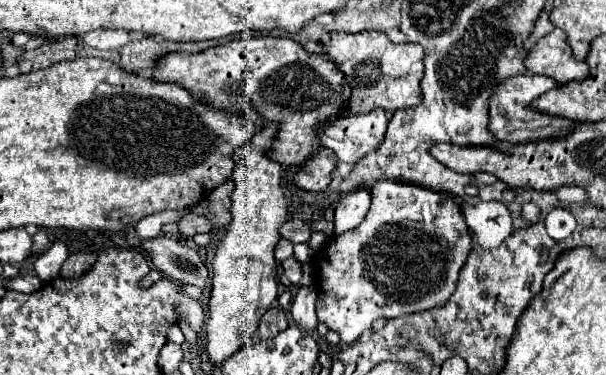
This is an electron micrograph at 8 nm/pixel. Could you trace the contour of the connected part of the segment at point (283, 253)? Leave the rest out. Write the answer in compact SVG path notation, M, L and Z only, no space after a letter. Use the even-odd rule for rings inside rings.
M282 238L280 242L278 242L278 246L276 246L276 262L282 262L282 260L286 260L286 258L290 258L294 254L294 244L290 242L290 240L286 240L286 238Z

